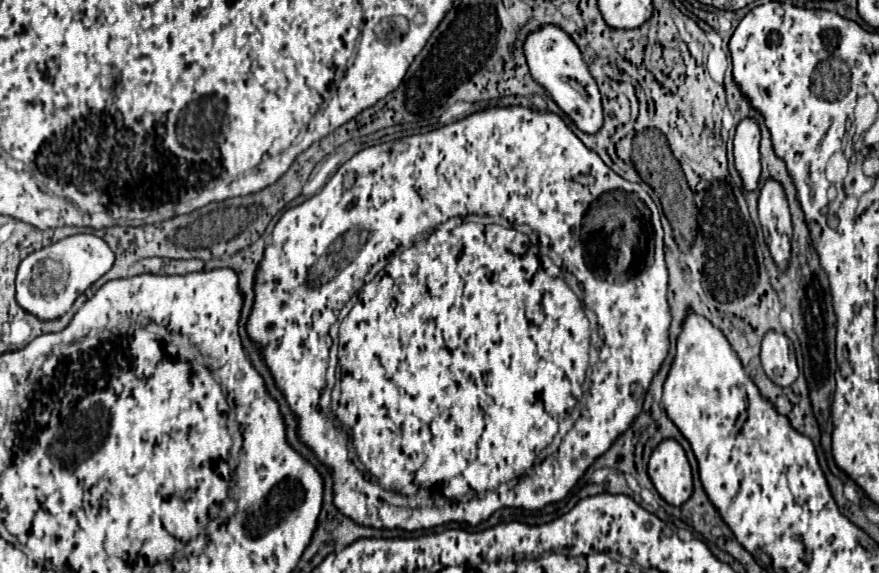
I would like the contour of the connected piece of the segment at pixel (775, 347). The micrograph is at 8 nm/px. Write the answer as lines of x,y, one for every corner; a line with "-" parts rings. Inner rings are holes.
770,330
762,340
760,360
766,376
782,388
790,386
798,378
794,348
792,342
786,338
786,334

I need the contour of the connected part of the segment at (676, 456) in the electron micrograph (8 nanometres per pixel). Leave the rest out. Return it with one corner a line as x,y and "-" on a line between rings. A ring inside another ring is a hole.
664,440
652,452
648,474
658,494
672,506
682,506
692,496
692,468
676,440

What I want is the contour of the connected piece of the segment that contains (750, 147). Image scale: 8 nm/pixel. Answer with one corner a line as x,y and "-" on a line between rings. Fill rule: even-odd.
746,118
738,124
734,136
734,166
742,176
746,190
756,190
760,180
760,130
752,118

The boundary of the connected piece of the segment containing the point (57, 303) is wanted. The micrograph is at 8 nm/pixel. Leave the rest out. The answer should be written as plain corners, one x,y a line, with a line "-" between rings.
76,234
26,256
16,276
18,306
40,320
56,320
70,310
76,298
86,292
114,264
114,252
94,234

